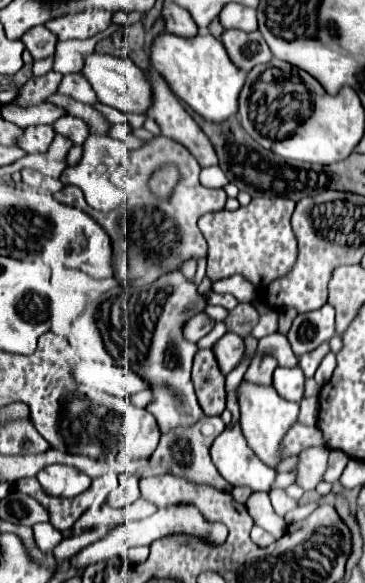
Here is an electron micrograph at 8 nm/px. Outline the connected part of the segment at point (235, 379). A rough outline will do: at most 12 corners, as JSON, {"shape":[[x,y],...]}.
{"shape":[[239,363],[227,375],[227,409],[239,421],[237,387],[243,381],[249,363]]}

